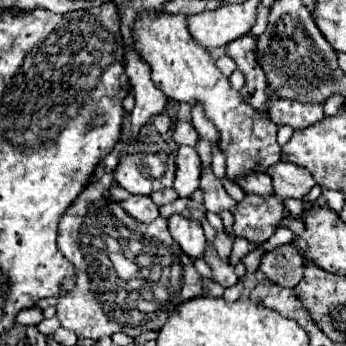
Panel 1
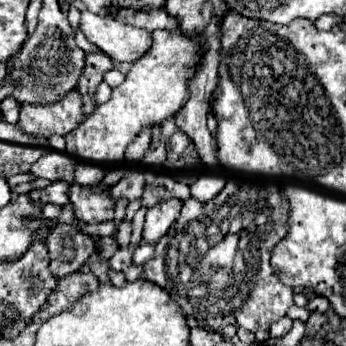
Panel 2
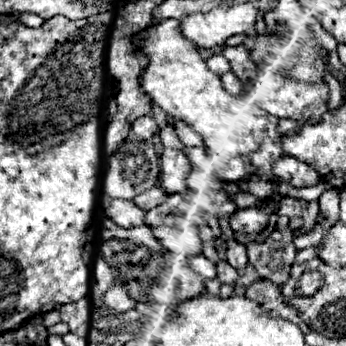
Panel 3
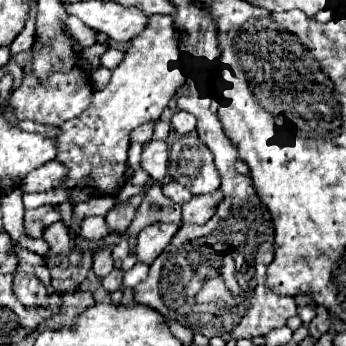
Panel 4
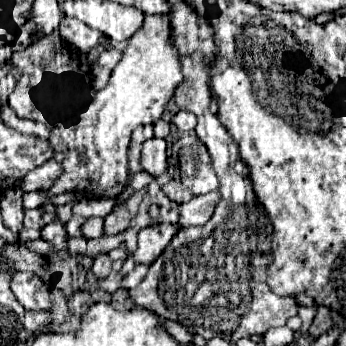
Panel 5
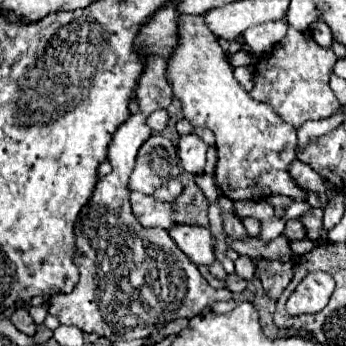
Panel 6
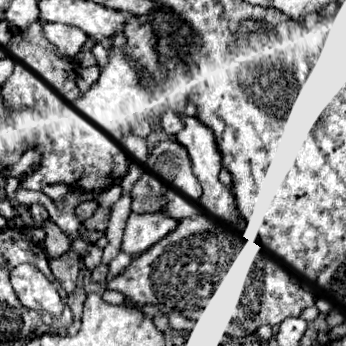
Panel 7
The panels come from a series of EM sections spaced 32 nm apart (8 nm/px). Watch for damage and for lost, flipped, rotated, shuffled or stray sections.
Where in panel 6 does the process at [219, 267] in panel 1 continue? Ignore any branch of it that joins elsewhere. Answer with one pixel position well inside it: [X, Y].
[235, 284]

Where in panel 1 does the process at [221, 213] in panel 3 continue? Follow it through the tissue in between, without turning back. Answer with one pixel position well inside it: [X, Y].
[216, 198]

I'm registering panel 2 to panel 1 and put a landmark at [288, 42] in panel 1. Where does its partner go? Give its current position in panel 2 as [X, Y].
[55, 55]

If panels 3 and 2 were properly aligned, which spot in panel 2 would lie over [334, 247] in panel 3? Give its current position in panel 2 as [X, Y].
[10, 237]

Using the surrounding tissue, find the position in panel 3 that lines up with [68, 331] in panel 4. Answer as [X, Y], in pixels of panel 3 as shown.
[270, 325]

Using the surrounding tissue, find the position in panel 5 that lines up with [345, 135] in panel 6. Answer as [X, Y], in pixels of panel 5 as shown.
[0, 135]

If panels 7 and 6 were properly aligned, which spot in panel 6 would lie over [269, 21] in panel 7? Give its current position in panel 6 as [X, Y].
[63, 23]

